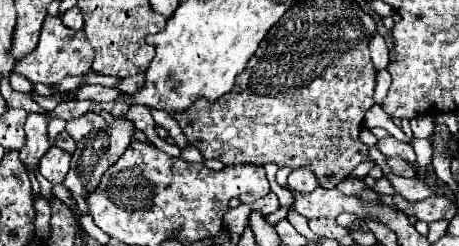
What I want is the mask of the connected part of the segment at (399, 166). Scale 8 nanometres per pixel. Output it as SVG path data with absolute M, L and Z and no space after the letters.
M389 158L389 166L397 176L403 176L403 178L413 178L415 176L415 168L409 166L409 162L405 162L401 158Z

